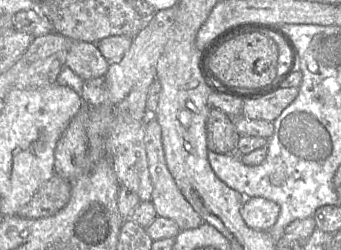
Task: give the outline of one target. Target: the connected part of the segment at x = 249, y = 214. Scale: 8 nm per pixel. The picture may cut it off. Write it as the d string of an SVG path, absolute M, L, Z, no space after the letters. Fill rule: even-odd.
M263 197L245 198L241 206L241 217L254 230L268 231L279 215L279 205Z

